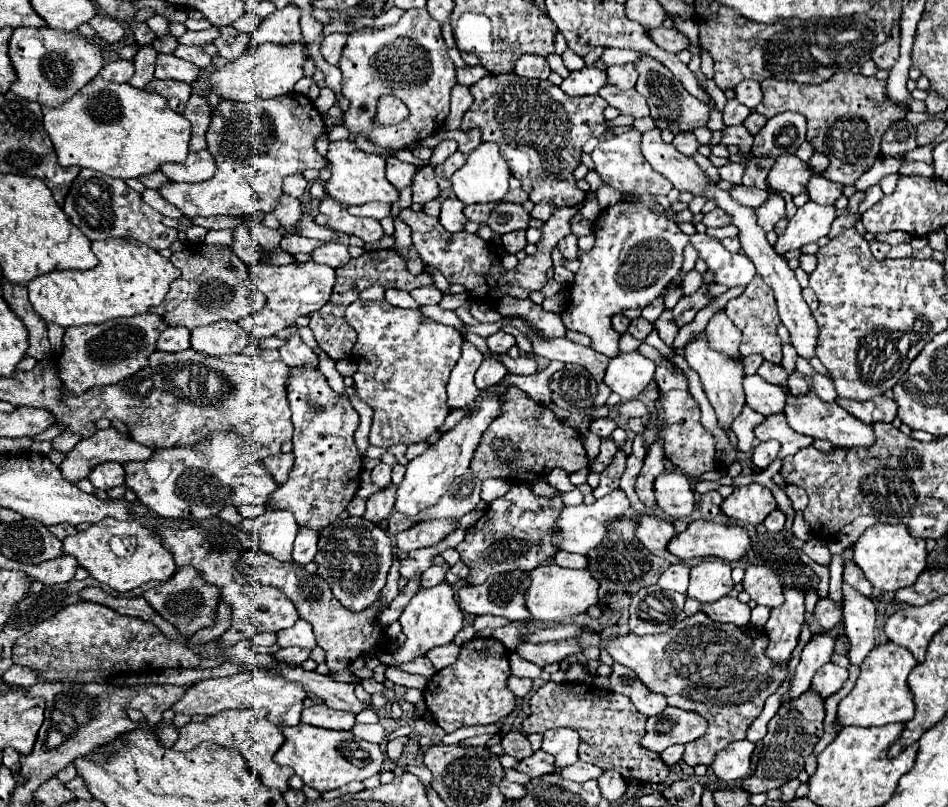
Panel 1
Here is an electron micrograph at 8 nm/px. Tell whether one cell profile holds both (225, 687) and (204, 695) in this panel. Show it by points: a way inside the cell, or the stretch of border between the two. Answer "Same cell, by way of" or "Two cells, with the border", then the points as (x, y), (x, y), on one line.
Same cell, by way of (214, 694)

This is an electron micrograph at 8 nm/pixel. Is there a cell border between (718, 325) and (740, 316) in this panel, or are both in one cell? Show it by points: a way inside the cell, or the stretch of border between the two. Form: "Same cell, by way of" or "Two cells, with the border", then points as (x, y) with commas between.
Two cells, with the border (724, 308), (725, 314), (741, 331), (742, 338), (738, 351), (742, 357)

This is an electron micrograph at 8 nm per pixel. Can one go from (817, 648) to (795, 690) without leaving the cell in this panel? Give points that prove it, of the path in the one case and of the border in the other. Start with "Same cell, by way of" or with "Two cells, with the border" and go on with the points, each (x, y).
Same cell, by way of (811, 665)

